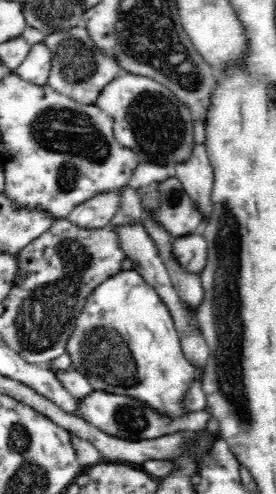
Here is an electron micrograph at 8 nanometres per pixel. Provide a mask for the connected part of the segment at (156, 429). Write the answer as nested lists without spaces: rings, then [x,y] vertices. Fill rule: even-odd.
[[[92,391],[92,395],[86,395],[80,399],[80,415],[88,423],[100,429],[112,437],[119,437],[126,441],[140,441],[156,439],[169,433],[186,431],[198,432],[206,428],[206,422],[211,417],[208,409],[189,412],[178,419],[160,417],[157,411],[150,409],[146,403],[125,395],[114,395],[105,391]]]

